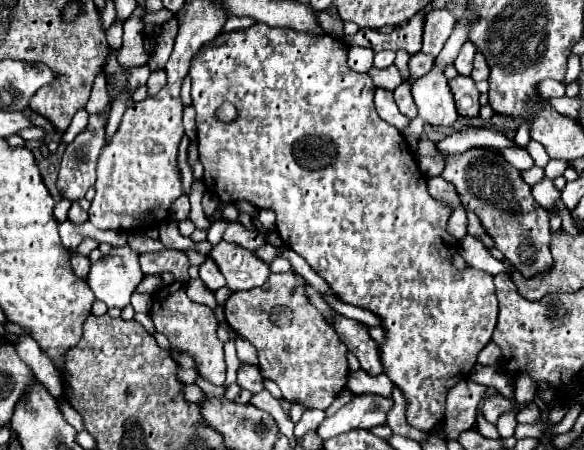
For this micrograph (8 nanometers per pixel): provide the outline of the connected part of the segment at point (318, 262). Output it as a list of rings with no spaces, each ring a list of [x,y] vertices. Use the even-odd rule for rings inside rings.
[[[253,24],[245,30],[235,30],[235,32],[223,32],[209,44],[205,44],[195,60],[191,60],[189,76],[191,76],[191,96],[193,96],[193,106],[197,112],[197,136],[199,136],[199,158],[203,164],[203,182],[211,194],[215,194],[221,202],[237,202],[237,200],[247,200],[255,204],[257,208],[271,208],[277,214],[277,232],[281,240],[291,246],[299,256],[307,260],[307,264],[323,276],[331,290],[339,296],[339,300],[367,308],[375,312],[379,318],[383,318],[383,328],[387,330],[387,342],[379,348],[381,362],[385,374],[391,378],[393,384],[397,384],[405,398],[407,398],[407,422],[419,430],[431,432],[441,420],[445,412],[445,396],[453,384],[459,380],[467,378],[471,368],[477,362],[477,354],[489,344],[491,334],[497,324],[499,316],[499,306],[497,306],[497,296],[495,296],[495,284],[493,276],[489,276],[483,270],[475,268],[465,268],[457,270],[451,264],[451,254],[459,248],[459,242],[453,240],[445,226],[449,220],[449,210],[447,206],[439,204],[433,200],[427,192],[427,182],[425,176],[417,170],[415,156],[401,136],[401,132],[383,122],[373,106],[373,94],[375,94],[375,84],[369,74],[359,74],[347,66],[347,52],[349,46],[345,42],[337,42],[331,36],[305,36],[303,32],[293,32],[293,30],[275,30],[265,24]],[[223,102],[231,102],[237,108],[237,118],[233,122],[221,122],[215,112]]]

